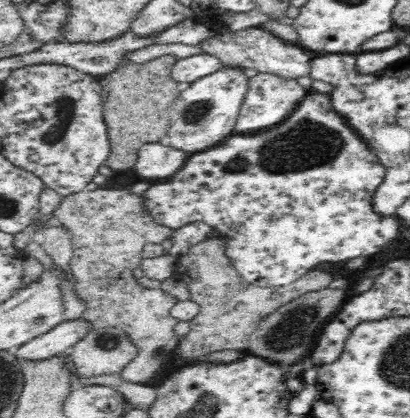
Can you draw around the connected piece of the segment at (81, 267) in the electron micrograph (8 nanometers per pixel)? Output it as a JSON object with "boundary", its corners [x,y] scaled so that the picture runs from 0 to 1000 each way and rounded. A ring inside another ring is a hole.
{"boundary":[[[315,445],[298,455],[224,455],[198,457],[156,471],[151,488],[129,507],[132,533],[151,538],[176,562],[176,617],[168,641],[161,641],[168,660],[180,660],[188,677],[176,684],[183,701],[212,722],[212,739],[202,761],[224,773],[229,787],[278,782],[295,787],[317,813],[339,833],[337,847],[317,871],[300,880],[295,900],[315,916],[344,921],[383,919],[400,902],[402,880],[420,859],[427,833],[437,823],[437,809],[427,799],[424,780],[437,766],[424,761],[412,742],[434,722],[434,715],[390,687],[351,689],[322,658],[322,646],[344,636],[346,598],[356,584],[393,586],[410,572],[424,550],[385,538],[371,529],[371,519],[351,505],[354,483],[349,469],[317,464]]]}

